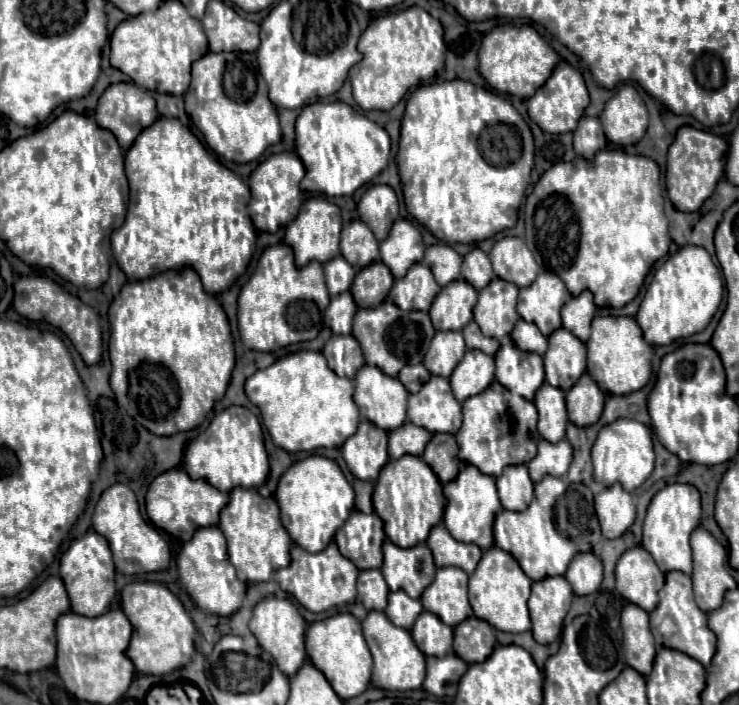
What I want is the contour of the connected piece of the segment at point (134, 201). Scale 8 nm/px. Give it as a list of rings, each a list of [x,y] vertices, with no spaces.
[[[160,117],[136,137],[134,145],[126,151],[126,177],[130,183],[130,205],[124,225],[112,233],[112,251],[120,269],[130,279],[146,279],[156,267],[164,267],[164,271],[192,267],[204,291],[218,295],[246,271],[256,243],[256,229],[242,209],[250,199],[250,189],[236,173],[220,165],[178,119]]]

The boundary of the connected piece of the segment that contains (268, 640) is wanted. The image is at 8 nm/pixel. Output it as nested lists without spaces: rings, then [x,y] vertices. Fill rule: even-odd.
[[[278,597],[262,599],[254,607],[254,613],[252,613],[252,619],[250,619],[250,631],[258,639],[260,647],[266,649],[278,661],[278,667],[288,677],[292,677],[302,667],[302,663],[306,661],[306,653],[304,653],[306,621],[300,617],[298,609],[288,599],[278,599]]]

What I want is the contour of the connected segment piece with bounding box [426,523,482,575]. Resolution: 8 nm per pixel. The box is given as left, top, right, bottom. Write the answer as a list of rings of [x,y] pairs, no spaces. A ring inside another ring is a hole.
[[[438,523],[430,531],[430,535],[426,539],[426,545],[430,545],[430,551],[434,553],[434,563],[438,567],[454,565],[454,567],[464,569],[468,575],[476,569],[476,565],[482,557],[480,547],[476,547],[472,543],[456,541],[442,523]]]

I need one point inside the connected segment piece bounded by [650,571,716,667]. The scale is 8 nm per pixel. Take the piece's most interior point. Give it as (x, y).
(693, 637)

